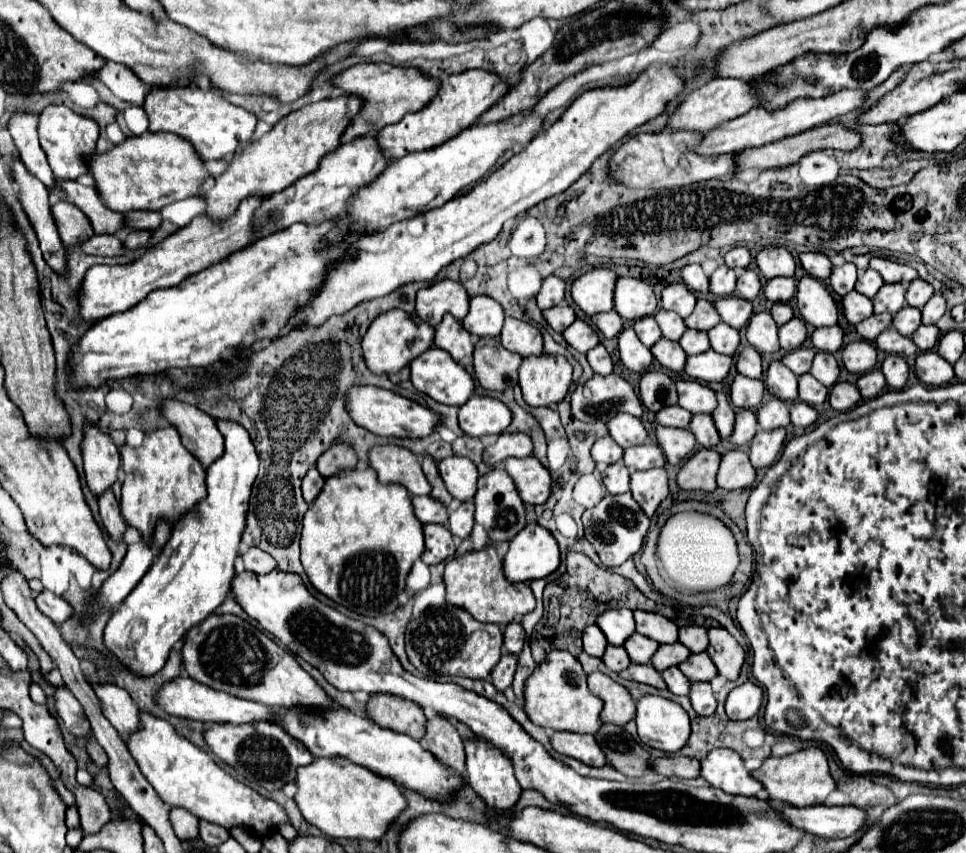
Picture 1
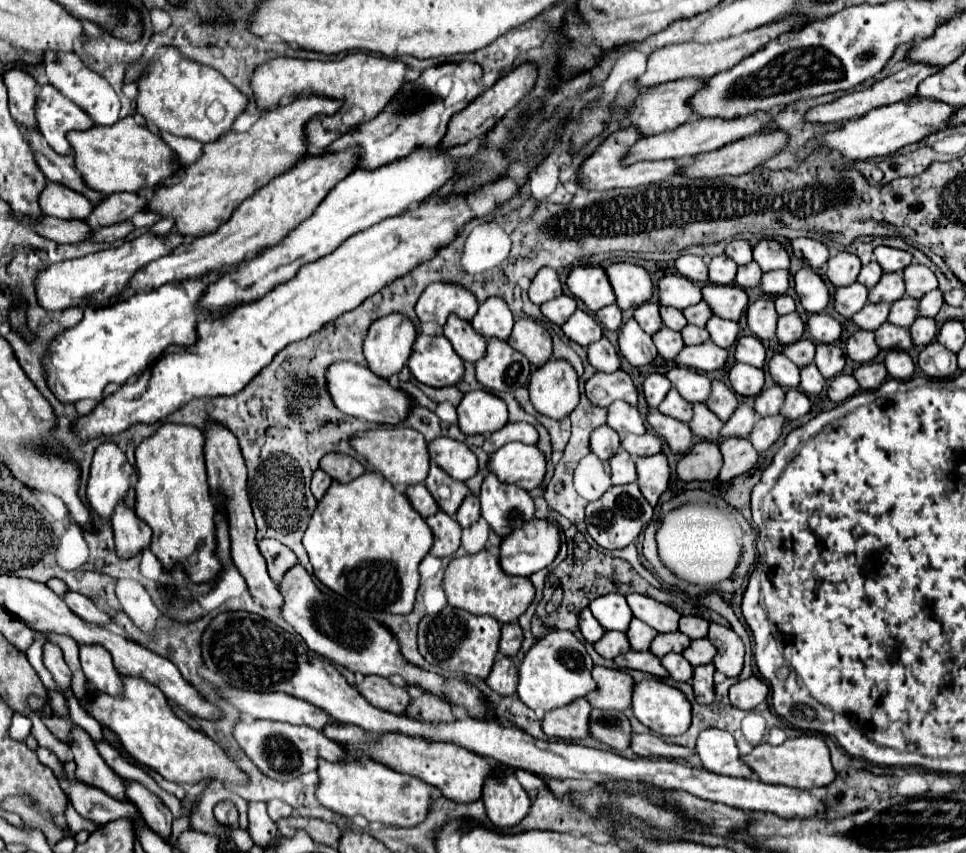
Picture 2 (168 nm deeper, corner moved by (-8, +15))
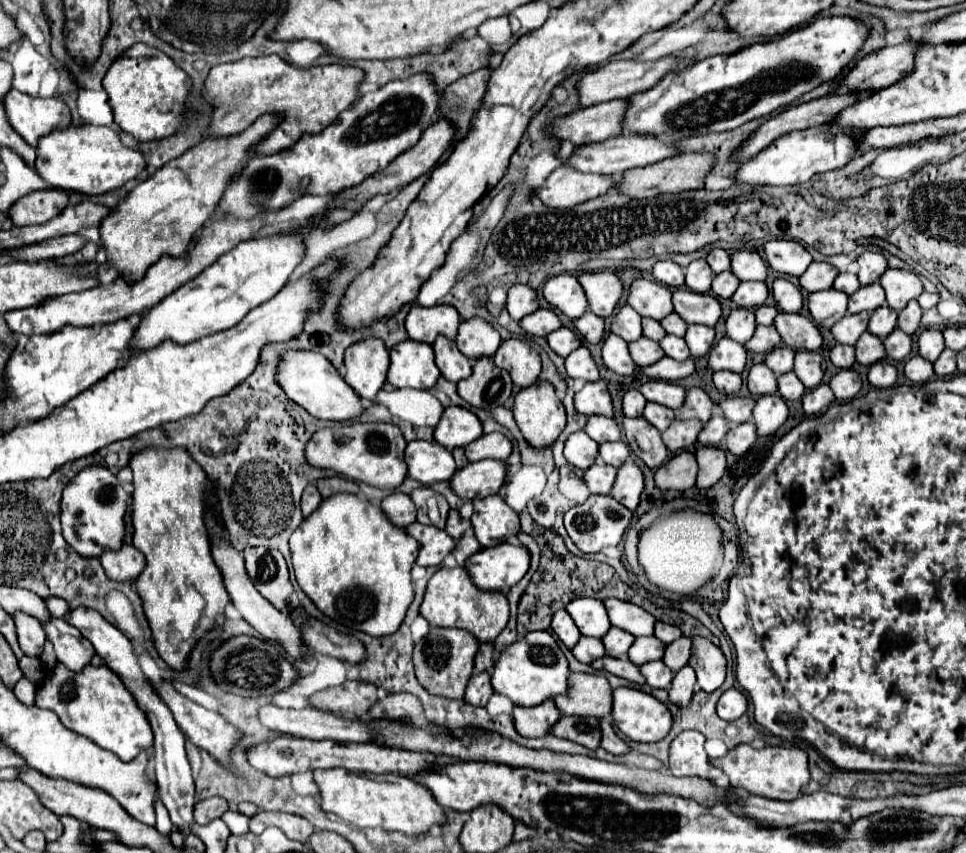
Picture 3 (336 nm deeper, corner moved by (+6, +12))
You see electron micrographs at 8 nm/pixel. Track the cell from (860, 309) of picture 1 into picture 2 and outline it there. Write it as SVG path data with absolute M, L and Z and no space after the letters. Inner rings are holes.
M859 282L845 288L837 288L835 298L833 298L833 308L843 318L849 320L855 312L859 312L867 304L867 296L869 296L869 290Z

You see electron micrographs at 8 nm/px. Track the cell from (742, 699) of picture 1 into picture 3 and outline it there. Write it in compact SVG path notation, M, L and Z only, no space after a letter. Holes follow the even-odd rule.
M735 687L727 689L717 703L717 715L725 721L735 721L745 711L747 711L747 697L741 691L737 691Z

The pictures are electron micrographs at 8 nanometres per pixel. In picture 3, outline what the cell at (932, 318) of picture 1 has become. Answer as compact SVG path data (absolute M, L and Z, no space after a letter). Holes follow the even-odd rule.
M913 299L913 301L909 301L909 305L899 313L899 323L897 323L897 325L899 325L905 333L913 335L913 333L917 333L917 329L919 329L921 315L923 315L923 309L919 307L919 301Z

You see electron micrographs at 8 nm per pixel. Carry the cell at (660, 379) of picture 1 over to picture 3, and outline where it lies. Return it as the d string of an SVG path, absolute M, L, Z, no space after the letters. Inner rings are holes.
M629 389L623 395L623 413L627 417L639 417L639 415L643 415L645 403L647 403L647 399L641 395L639 389Z

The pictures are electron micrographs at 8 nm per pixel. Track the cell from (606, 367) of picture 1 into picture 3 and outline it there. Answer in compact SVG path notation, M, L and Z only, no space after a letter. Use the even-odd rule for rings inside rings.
M585 345L575 349L565 359L565 369L567 369L567 375L573 379L583 379L583 381L597 381L599 379L597 363Z

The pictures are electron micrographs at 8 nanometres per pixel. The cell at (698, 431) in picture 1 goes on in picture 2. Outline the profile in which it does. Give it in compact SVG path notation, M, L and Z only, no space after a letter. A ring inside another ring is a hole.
M693 404L693 418L689 428L701 440L719 442L719 430L723 428L723 422L705 404Z

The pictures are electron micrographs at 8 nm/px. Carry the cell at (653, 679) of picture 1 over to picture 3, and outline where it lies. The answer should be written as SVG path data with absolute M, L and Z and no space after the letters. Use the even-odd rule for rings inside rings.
M605 655L605 657L597 659L597 661L593 661L591 667L593 667L593 669L609 671L609 673L613 673L613 675L617 675L617 677L623 677L623 679L627 679L627 681L633 681L633 683L637 683L637 685L645 685L645 677L641 675L639 667L637 667L635 663L631 663L627 657L615 659L615 657Z

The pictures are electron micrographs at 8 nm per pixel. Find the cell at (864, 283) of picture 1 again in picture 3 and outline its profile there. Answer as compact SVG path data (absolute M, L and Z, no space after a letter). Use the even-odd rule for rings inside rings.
M839 273L833 287L839 289L839 291L843 291L843 293L847 293L847 295L853 295L861 287L861 283L859 283L859 279L857 279L855 273Z

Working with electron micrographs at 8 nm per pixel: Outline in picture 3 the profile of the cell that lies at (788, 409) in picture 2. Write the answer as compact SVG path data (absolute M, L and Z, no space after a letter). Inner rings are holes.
M765 395L757 399L753 409L753 421L757 425L757 435L775 433L789 417L789 407L781 395Z

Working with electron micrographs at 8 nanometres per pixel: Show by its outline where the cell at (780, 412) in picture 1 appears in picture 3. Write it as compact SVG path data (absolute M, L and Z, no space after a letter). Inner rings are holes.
M739 395L725 397L723 401L719 401L719 407L723 409L723 415L727 421L739 425L745 421L751 421L755 399L753 397L739 397Z

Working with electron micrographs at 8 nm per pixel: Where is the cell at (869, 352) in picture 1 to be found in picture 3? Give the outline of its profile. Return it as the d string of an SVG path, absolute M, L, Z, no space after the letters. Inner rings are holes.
M835 345L829 351L829 359L839 369L849 369L855 363L855 347L853 345Z

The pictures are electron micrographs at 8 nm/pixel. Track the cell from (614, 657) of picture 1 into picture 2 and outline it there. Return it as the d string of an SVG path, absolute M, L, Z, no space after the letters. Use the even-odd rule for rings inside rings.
M605 632L603 638L599 642L593 644L597 654L601 654L603 658L615 658L619 654L629 652L629 640L623 632Z

